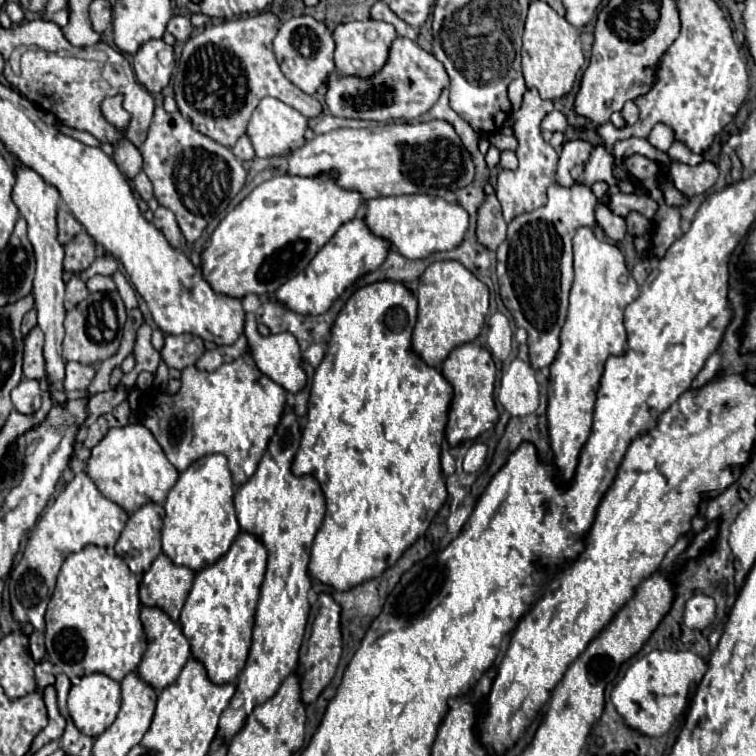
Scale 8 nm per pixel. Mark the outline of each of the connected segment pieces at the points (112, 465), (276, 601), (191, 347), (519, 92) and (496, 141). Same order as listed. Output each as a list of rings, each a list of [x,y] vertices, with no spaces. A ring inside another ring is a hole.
[[[127,424],[109,430],[105,438],[91,450],[85,472],[105,498],[119,504],[127,514],[133,514],[149,502],[165,504],[169,490],[179,478],[179,472],[171,466],[161,446],[143,424]]]
[[[285,408],[257,472],[235,492],[235,514],[241,530],[257,536],[269,556],[255,614],[249,658],[237,678],[235,696],[219,720],[217,736],[225,742],[229,742],[245,726],[245,720],[253,708],[267,702],[279,690],[281,682],[295,670],[297,652],[305,634],[309,616],[307,596],[311,588],[311,578],[307,574],[309,550],[325,516],[325,498],[313,476],[297,478],[291,474],[291,462],[299,448],[299,440],[301,428],[297,416],[291,408]]]
[[[191,334],[181,336],[165,336],[165,346],[161,348],[161,358],[169,368],[183,370],[187,366],[193,366],[205,352],[203,340]]]
[[[517,78],[517,80],[513,80],[513,82],[509,84],[509,98],[511,98],[511,104],[513,104],[515,110],[519,108],[525,90],[527,90],[527,86],[525,86],[525,80],[523,80],[523,78]]]
[[[501,132],[493,134],[493,138],[489,138],[489,144],[499,150],[515,150],[517,148],[517,140],[513,136],[505,136]]]

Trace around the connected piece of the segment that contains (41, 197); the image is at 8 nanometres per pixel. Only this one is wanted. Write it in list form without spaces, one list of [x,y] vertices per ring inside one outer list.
[[[15,166],[15,186],[11,192],[11,198],[15,206],[19,208],[21,216],[29,224],[29,242],[35,248],[35,260],[37,260],[37,274],[33,282],[33,296],[35,296],[35,308],[37,308],[37,320],[39,328],[45,332],[45,362],[47,362],[47,380],[49,380],[49,392],[55,402],[65,402],[67,396],[63,392],[63,376],[65,376],[65,362],[61,360],[61,342],[63,342],[63,320],[65,320],[65,308],[63,308],[63,246],[57,242],[57,202],[59,202],[59,190],[51,184],[47,184],[35,170],[27,166]]]

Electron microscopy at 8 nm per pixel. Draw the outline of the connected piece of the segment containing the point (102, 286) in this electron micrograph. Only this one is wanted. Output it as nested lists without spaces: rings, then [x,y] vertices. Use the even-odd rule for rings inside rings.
[[[91,276],[87,280],[87,288],[89,292],[101,292],[101,290],[115,290],[115,282],[111,276]]]

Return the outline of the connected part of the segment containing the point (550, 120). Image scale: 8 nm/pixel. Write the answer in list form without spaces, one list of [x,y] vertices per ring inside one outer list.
[[[553,110],[553,112],[549,112],[543,118],[541,128],[543,130],[549,130],[549,132],[563,132],[567,128],[567,120],[565,120],[565,116],[559,110]]]

